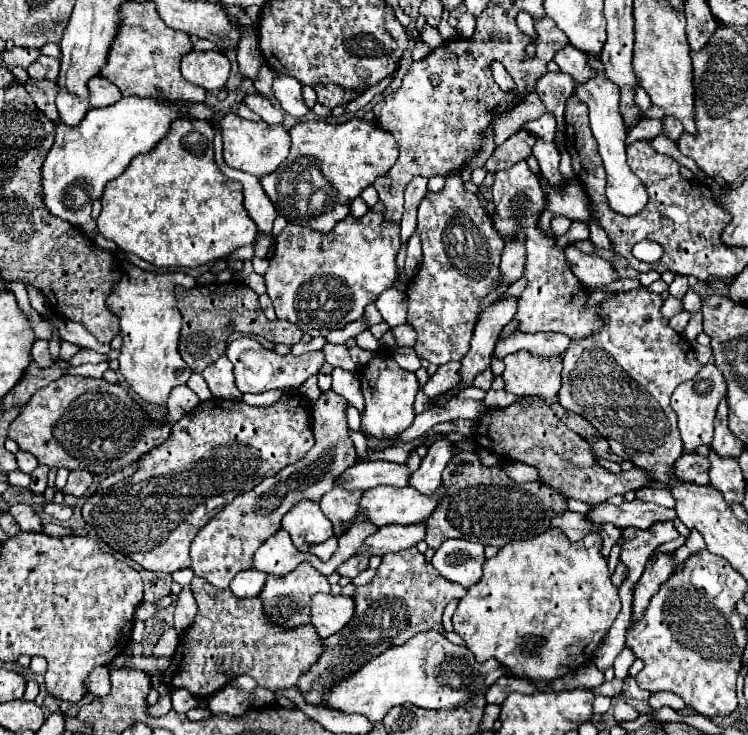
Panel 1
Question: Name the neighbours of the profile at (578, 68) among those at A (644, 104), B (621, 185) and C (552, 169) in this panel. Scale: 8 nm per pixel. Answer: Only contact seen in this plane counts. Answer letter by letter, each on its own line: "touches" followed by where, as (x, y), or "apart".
A: apart
B: touches (590, 67)
C: apart

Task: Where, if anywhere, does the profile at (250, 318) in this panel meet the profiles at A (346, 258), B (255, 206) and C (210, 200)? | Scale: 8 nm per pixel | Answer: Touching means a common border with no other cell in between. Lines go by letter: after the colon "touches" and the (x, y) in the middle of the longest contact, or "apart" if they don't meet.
A: touches (292, 323)
B: apart
C: apart

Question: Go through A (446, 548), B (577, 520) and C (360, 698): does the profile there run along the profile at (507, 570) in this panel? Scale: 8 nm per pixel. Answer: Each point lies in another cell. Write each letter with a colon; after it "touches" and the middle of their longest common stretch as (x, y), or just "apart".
A: touches (480, 576)
B: touches (568, 538)
C: touches (486, 660)

